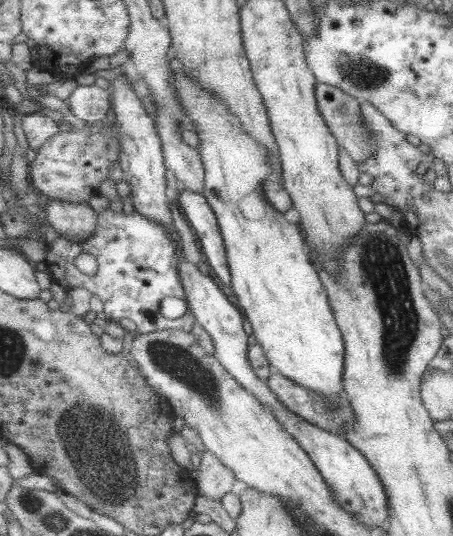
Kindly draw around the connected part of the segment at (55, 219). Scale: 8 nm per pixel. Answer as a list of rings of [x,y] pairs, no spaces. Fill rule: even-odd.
[[[57,198],[45,200],[44,206],[50,225],[67,240],[87,240],[99,227],[97,211],[87,202],[71,203]]]

